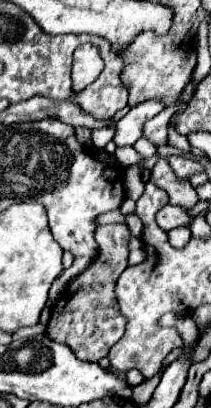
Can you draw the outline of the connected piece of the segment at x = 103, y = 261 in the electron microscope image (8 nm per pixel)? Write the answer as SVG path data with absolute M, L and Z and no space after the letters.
M106 224L98 226L96 230L96 242L100 246L100 252L92 266L74 278L60 300L52 308L52 316L48 322L46 336L54 342L68 344L70 350L76 354L78 360L98 362L108 354L108 350L122 338L126 320L118 312L118 302L114 296L114 286L118 276L128 266L128 242L130 242L130 230L124 224Z

